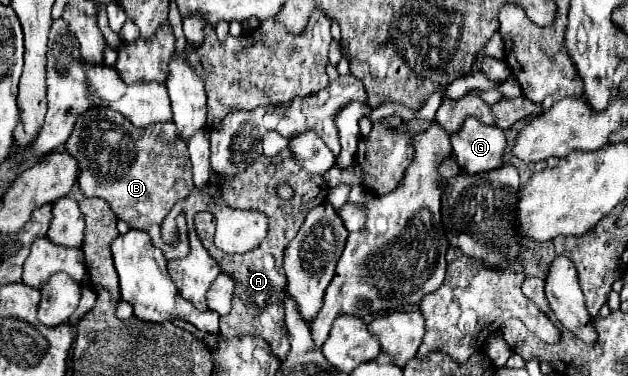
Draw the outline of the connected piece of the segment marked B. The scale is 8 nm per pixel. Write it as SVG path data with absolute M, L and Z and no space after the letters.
M91 107L77 119L65 149L77 159L77 183L85 197L105 199L117 219L123 219L133 229L147 231L153 239L153 245L163 251L167 261L187 257L189 243L179 241L175 247L171 247L161 239L161 223L165 215L195 187L187 143L177 139L173 121L135 127L127 117L113 109Z

